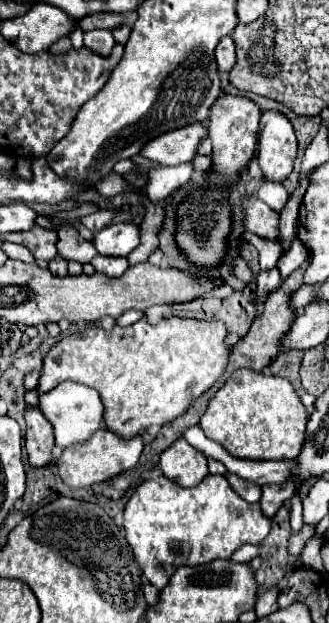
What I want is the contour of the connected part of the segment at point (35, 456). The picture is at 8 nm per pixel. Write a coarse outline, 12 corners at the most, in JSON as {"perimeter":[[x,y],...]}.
{"perimeter":[[26,407],[32,467],[52,461],[54,433],[38,407]]}

